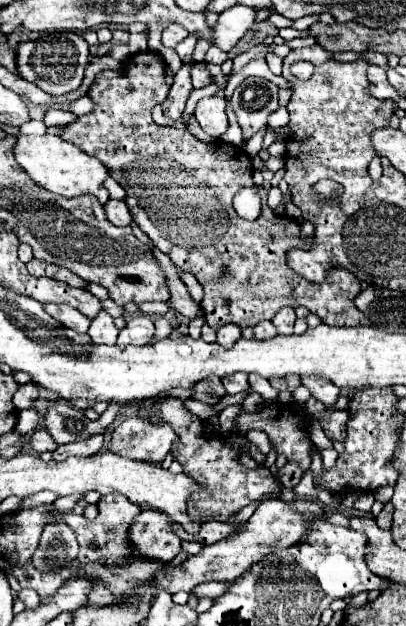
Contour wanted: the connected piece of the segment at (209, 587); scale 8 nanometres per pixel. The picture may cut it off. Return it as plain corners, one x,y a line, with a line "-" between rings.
206,582
206,584
196,586
192,594
196,594
198,598
202,598
202,596
220,596
226,590
230,590
230,586
232,586
232,582

